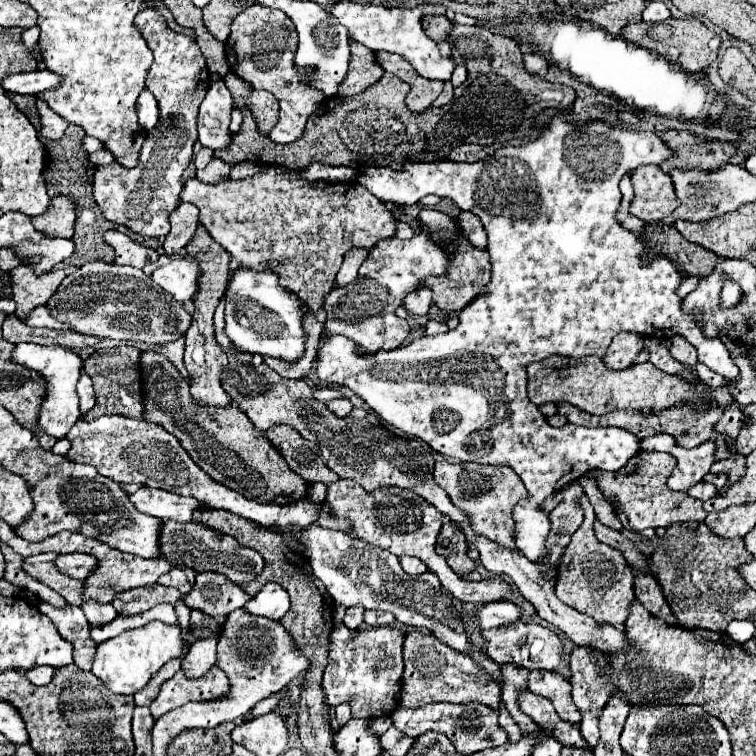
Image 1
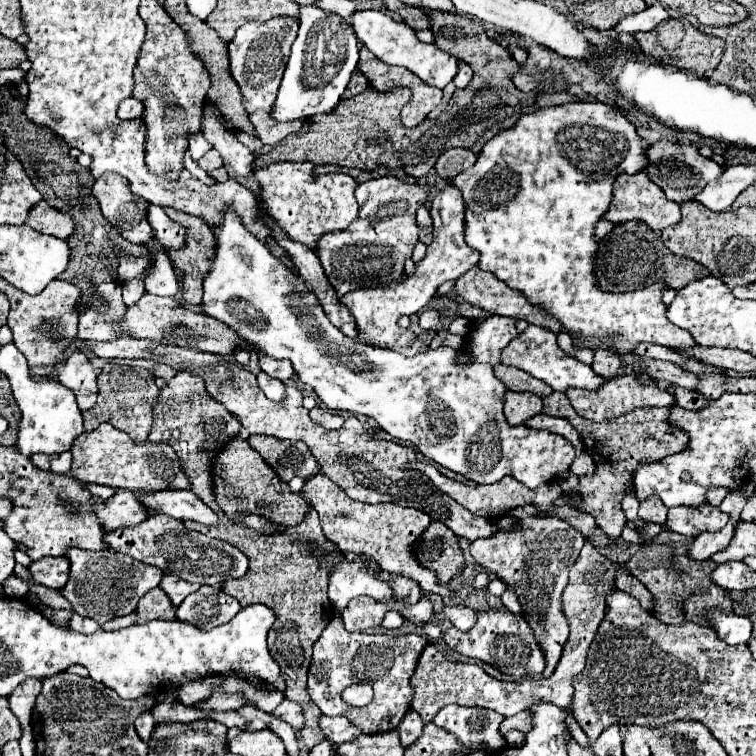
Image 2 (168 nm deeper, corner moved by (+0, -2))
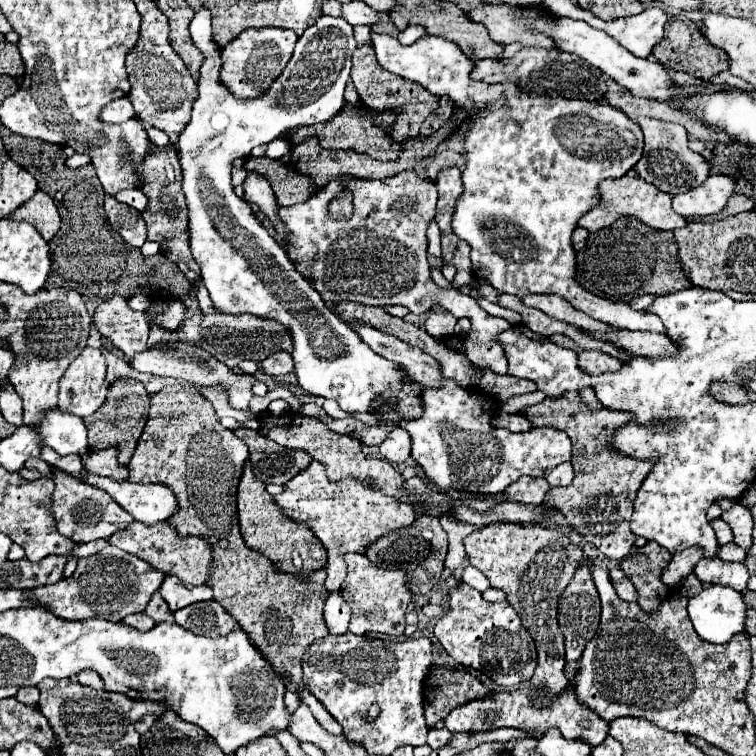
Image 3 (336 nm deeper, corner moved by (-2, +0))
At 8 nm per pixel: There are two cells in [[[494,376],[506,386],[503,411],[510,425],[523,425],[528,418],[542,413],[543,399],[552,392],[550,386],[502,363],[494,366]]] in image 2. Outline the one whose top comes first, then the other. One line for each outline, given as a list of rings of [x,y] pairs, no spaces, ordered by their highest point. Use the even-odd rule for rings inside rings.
[[[500,365],[494,366],[494,376],[498,378],[502,385],[506,386],[507,391],[512,392],[531,392],[544,399],[552,392],[550,386],[537,378],[533,378],[523,370],[514,367]]]
[[[507,391],[504,416],[510,425],[523,425],[525,420],[542,413],[543,398],[531,392]]]

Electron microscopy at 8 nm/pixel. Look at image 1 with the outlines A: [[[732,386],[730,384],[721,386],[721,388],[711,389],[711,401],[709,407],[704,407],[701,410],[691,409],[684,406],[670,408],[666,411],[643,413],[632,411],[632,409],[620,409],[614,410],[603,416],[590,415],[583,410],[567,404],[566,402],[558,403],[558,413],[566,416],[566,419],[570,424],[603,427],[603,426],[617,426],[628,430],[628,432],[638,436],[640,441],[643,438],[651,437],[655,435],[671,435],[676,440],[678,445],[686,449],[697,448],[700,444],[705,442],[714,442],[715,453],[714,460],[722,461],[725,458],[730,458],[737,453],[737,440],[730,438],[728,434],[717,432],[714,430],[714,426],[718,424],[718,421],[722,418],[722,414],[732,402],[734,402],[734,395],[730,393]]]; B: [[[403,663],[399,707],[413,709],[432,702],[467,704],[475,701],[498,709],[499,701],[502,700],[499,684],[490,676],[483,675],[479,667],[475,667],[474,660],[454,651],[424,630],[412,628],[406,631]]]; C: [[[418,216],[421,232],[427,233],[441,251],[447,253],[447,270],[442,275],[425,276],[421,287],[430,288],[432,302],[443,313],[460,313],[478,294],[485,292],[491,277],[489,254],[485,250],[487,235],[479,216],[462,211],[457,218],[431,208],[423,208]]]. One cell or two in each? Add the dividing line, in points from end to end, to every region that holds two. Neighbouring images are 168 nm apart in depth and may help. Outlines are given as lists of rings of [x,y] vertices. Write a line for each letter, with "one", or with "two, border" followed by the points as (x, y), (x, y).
A: one
B: one
C: two, border (457, 218), (455, 224), (468, 240), (474, 246), (484, 249)

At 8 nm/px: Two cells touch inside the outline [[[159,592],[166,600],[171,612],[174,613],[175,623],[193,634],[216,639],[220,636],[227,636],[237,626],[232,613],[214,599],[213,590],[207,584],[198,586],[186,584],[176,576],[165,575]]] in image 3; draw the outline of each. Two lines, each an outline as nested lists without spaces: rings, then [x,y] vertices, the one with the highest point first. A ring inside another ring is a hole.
[[[165,575],[159,592],[173,613],[186,608],[189,604],[214,599],[213,590],[207,584],[198,586],[186,584],[180,578],[169,575]]]
[[[216,599],[189,604],[186,608],[176,610],[174,617],[175,623],[189,632],[214,639],[227,636],[237,626],[232,613]]]

